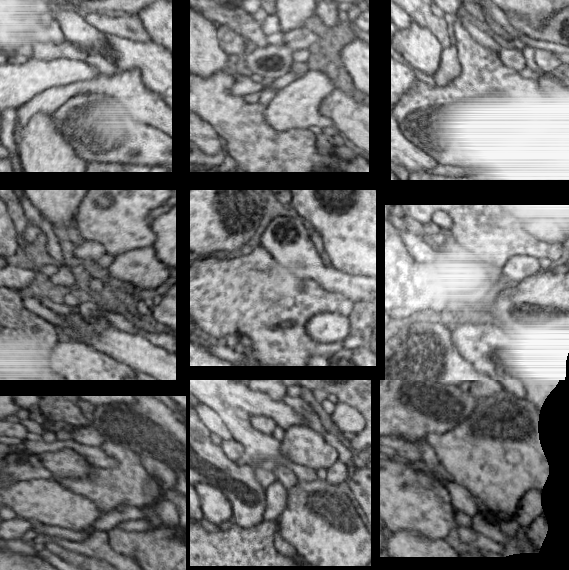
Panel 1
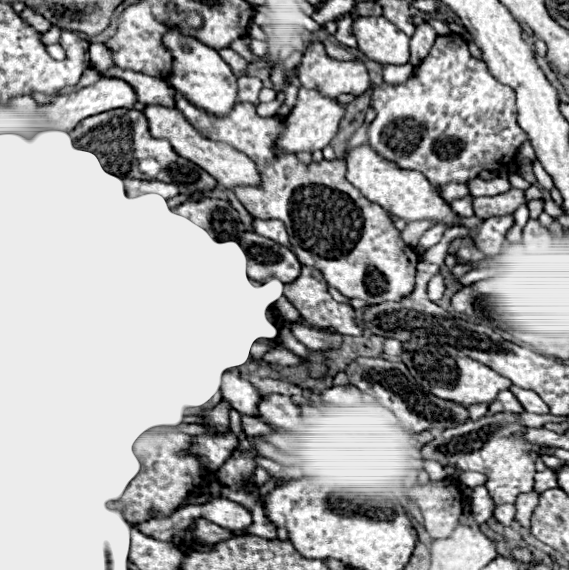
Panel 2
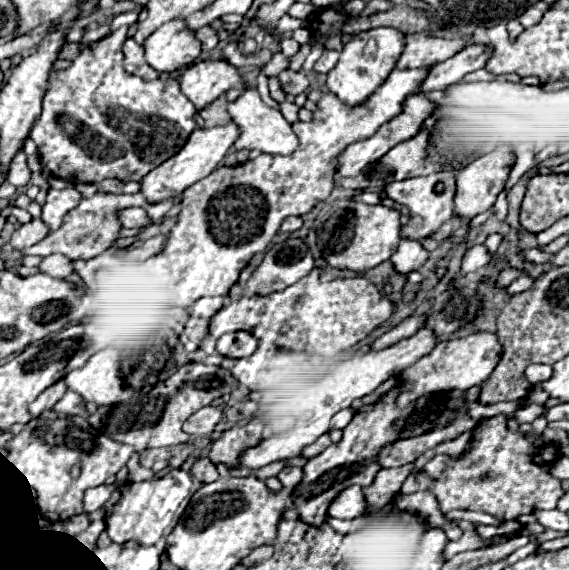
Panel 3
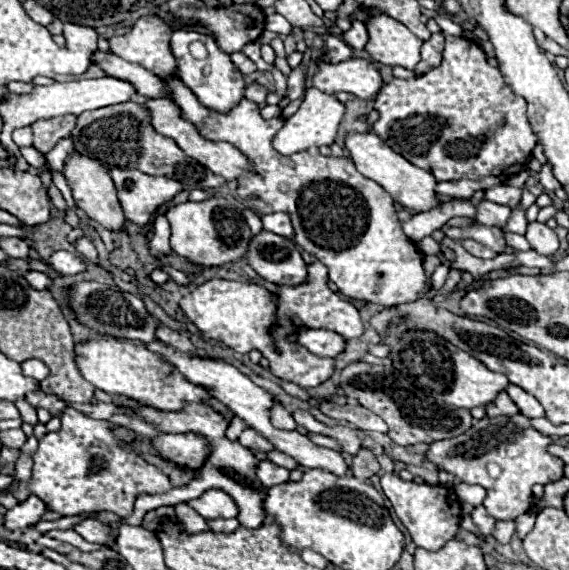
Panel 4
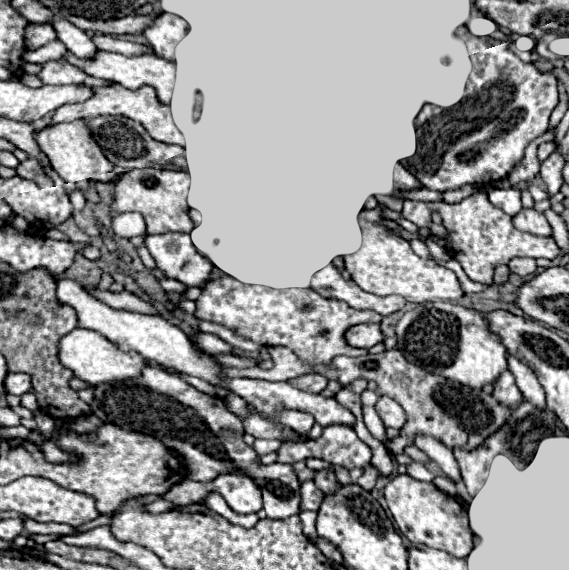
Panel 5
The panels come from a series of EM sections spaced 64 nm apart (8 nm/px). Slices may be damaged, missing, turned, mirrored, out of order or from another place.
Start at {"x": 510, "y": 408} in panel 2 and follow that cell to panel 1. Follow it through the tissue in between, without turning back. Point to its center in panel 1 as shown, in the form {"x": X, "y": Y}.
{"x": 485, "y": 384}

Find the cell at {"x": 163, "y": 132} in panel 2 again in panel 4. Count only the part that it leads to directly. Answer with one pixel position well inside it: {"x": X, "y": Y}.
{"x": 223, "y": 159}

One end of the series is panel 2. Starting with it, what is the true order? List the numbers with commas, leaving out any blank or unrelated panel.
2, 4, 3, 1, 5

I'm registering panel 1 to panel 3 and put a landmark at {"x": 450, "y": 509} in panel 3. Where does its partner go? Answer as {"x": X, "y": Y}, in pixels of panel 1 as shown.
{"x": 122, "y": 521}

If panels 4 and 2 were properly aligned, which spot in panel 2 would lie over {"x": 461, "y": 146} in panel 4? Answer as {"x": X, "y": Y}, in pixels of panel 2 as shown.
{"x": 452, "y": 145}

